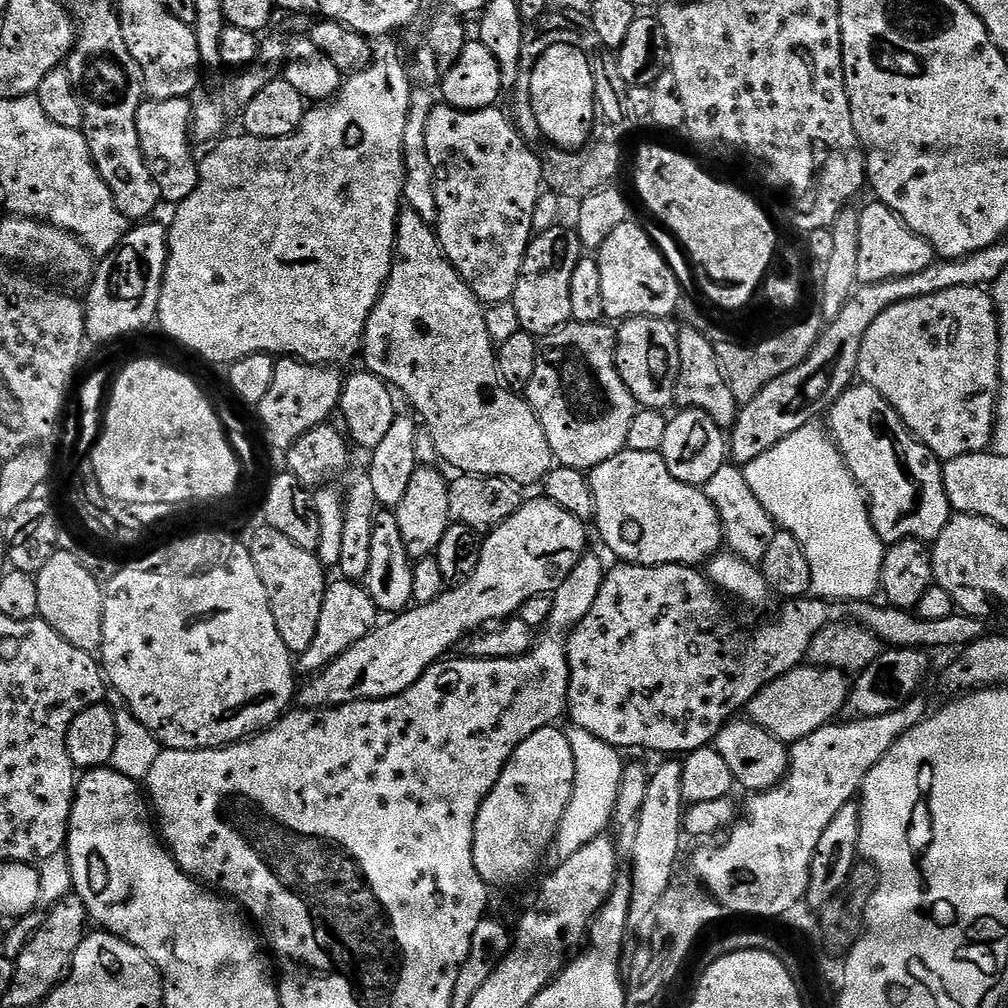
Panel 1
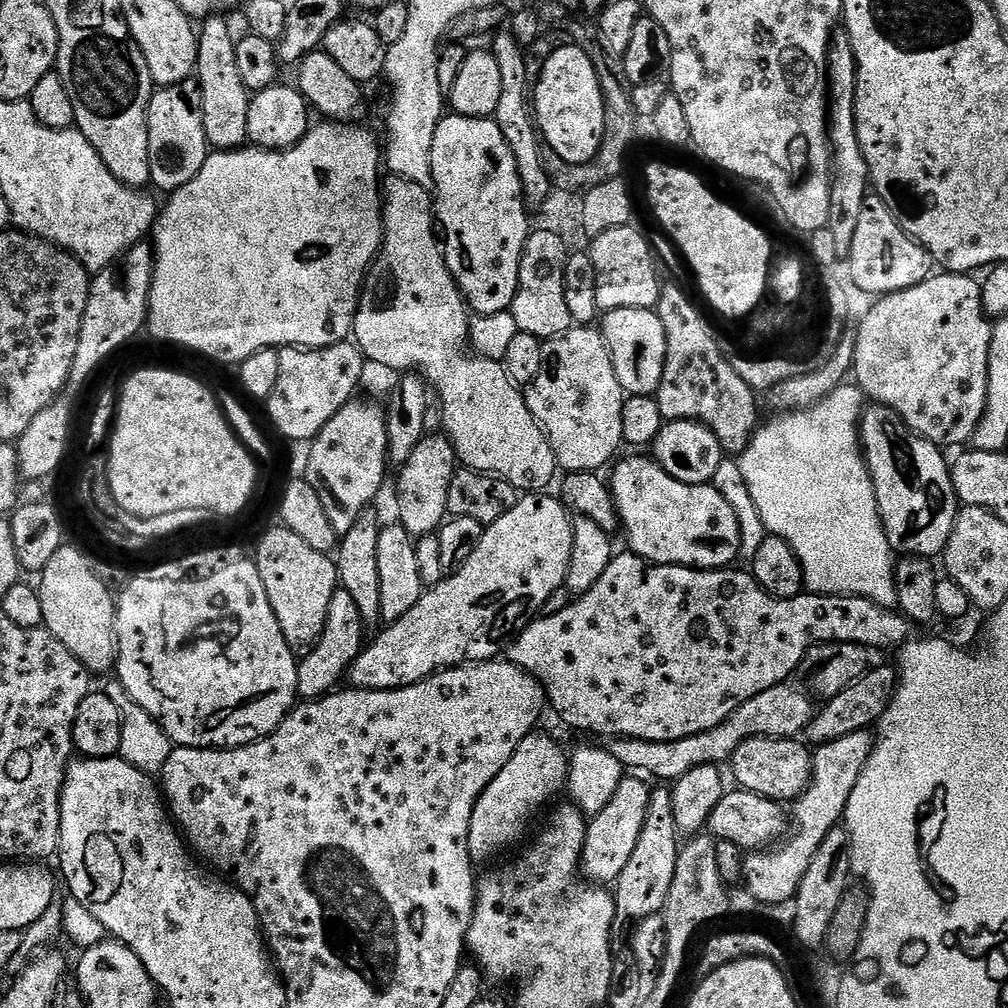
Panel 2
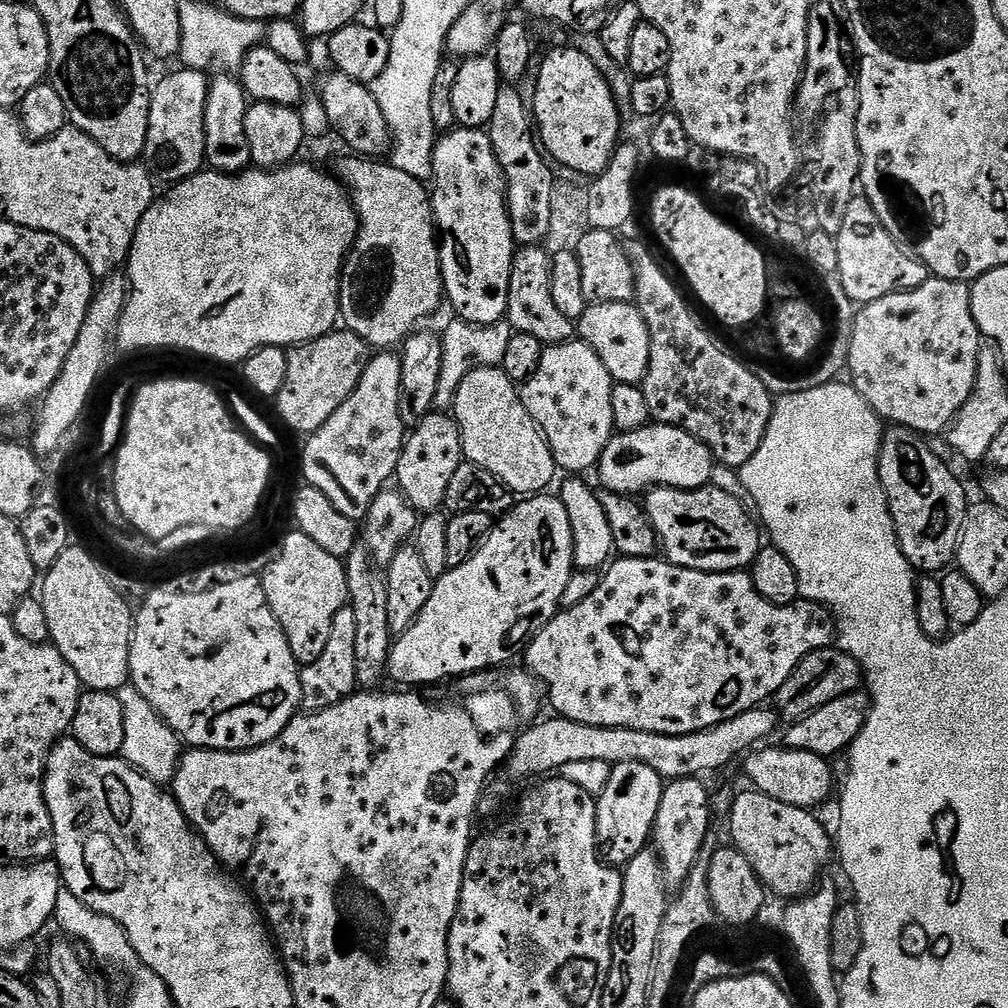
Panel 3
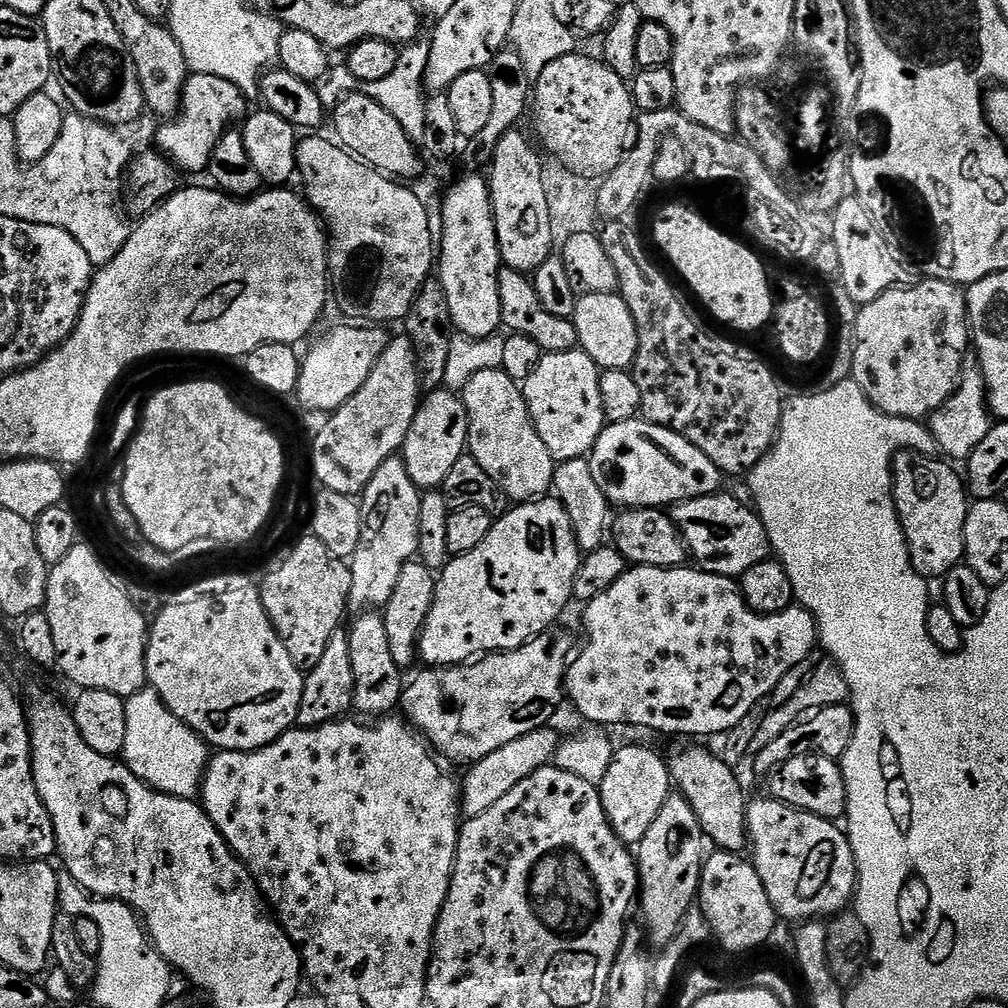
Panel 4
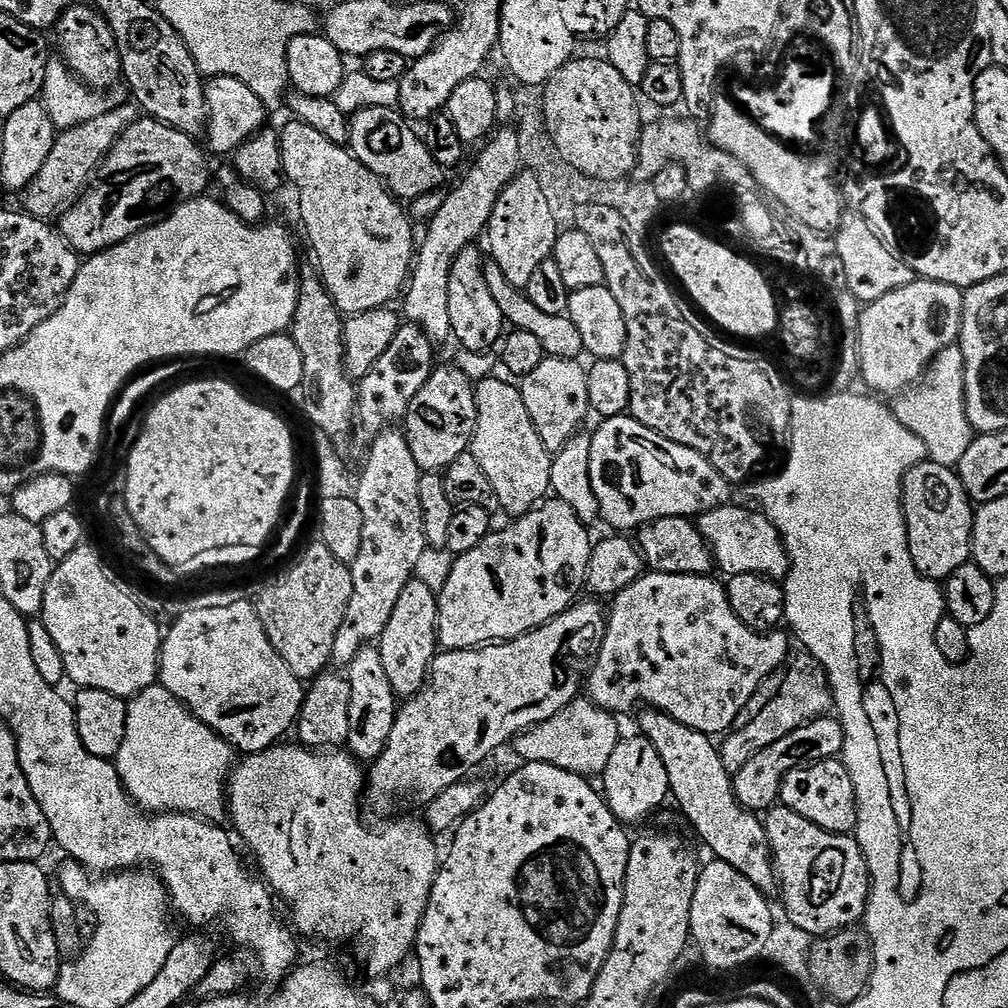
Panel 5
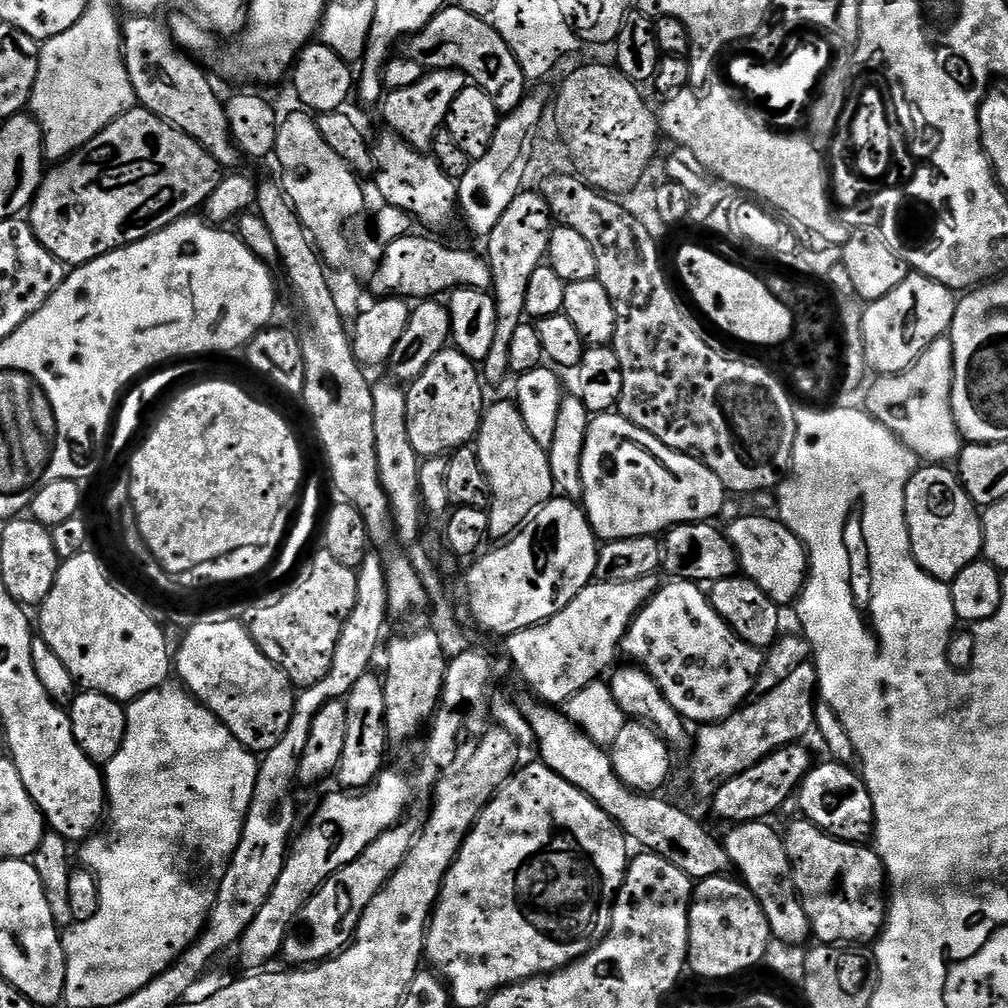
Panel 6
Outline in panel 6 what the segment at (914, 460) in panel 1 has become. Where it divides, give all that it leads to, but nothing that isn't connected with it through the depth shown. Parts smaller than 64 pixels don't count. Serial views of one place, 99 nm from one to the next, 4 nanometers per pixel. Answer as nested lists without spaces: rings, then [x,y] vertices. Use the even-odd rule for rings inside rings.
[[[920,466],[908,480],[906,522],[912,553],[926,574],[936,580],[951,582],[970,562],[981,559],[984,535],[981,509],[966,494],[960,477],[948,466]]]

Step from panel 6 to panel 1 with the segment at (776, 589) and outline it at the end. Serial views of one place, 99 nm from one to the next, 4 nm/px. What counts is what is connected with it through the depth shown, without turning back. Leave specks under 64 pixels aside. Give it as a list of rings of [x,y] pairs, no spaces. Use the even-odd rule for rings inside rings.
[[[619,452],[591,469],[588,477],[595,499],[594,525],[605,546],[617,556],[617,561],[651,568],[663,564],[700,566],[725,547],[724,524],[714,502],[710,502],[697,485],[678,482],[678,478],[666,470],[666,462],[659,452]]]

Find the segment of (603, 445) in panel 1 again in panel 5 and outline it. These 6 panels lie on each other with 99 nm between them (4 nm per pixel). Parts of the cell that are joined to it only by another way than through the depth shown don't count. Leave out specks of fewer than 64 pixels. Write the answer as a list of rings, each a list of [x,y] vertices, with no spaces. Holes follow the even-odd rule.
[[[549,356],[530,374],[519,381],[522,402],[526,402],[526,414],[542,438],[549,454],[555,454],[570,442],[570,438],[585,427],[584,419],[590,416],[588,407],[588,373],[580,360],[563,360]]]

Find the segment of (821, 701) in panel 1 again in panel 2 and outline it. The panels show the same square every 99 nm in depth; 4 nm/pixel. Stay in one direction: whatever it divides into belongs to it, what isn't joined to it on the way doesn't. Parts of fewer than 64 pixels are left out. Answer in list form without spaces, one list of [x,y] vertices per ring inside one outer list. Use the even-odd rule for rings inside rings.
[[[785,682],[770,690],[762,690],[750,702],[742,702],[730,718],[718,722],[710,730],[702,734],[694,734],[690,738],[678,738],[674,742],[646,742],[645,740],[629,740],[616,738],[611,741],[610,750],[618,762],[622,762],[625,770],[631,770],[645,777],[657,776],[660,782],[675,782],[681,780],[690,770],[698,770],[698,766],[715,764],[717,766],[731,761],[734,750],[755,736],[775,736],[777,738],[796,738],[807,729],[814,715],[813,697],[807,691],[799,692],[791,688],[791,683]]]

